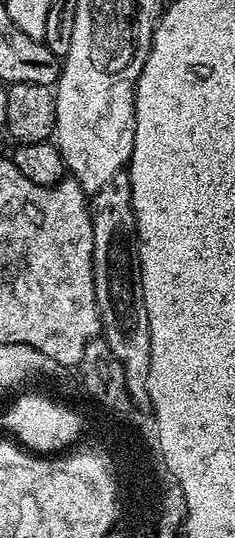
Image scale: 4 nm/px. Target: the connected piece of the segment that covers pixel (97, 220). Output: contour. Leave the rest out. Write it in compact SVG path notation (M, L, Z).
M123 172L112 176L112 180L108 180L108 184L104 184L104 188L100 188L100 192L96 192L89 199L90 219L92 220L92 236L94 237L94 283L96 284L96 304L100 312L100 320L102 328L101 337L108 344L108 348L112 350L112 354L116 356L116 360L123 365L124 380L127 382L127 392L130 400L135 407L149 407L150 397L146 389L148 388L148 364L150 363L150 333L148 332L148 308L144 308L144 288L142 287L142 266L138 263L138 225L136 224L136 216L132 208L132 188L130 187L129 173Z

